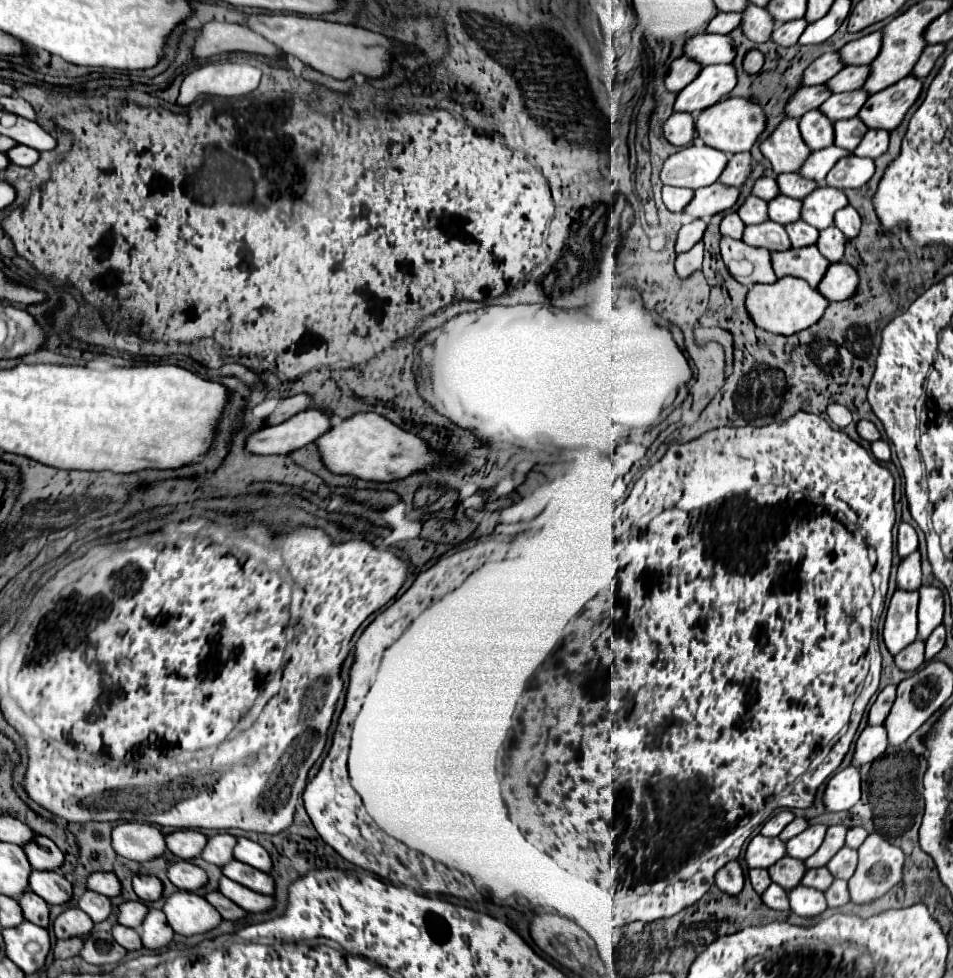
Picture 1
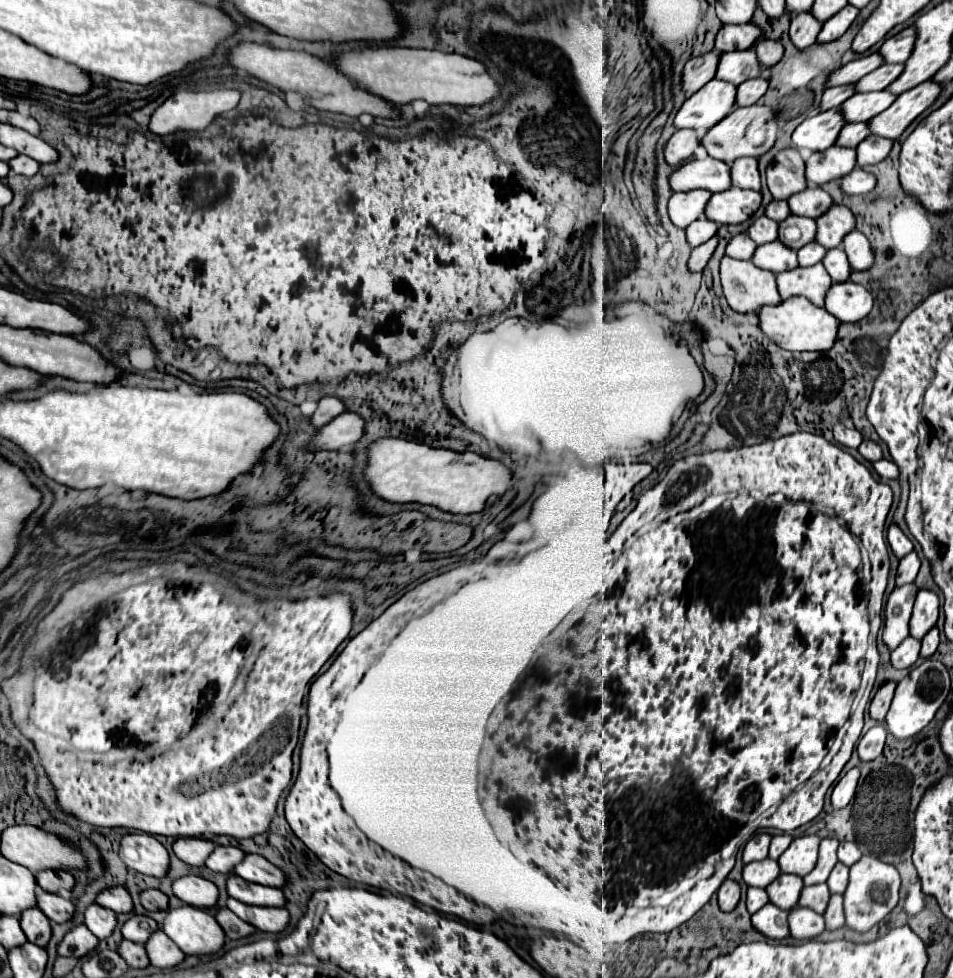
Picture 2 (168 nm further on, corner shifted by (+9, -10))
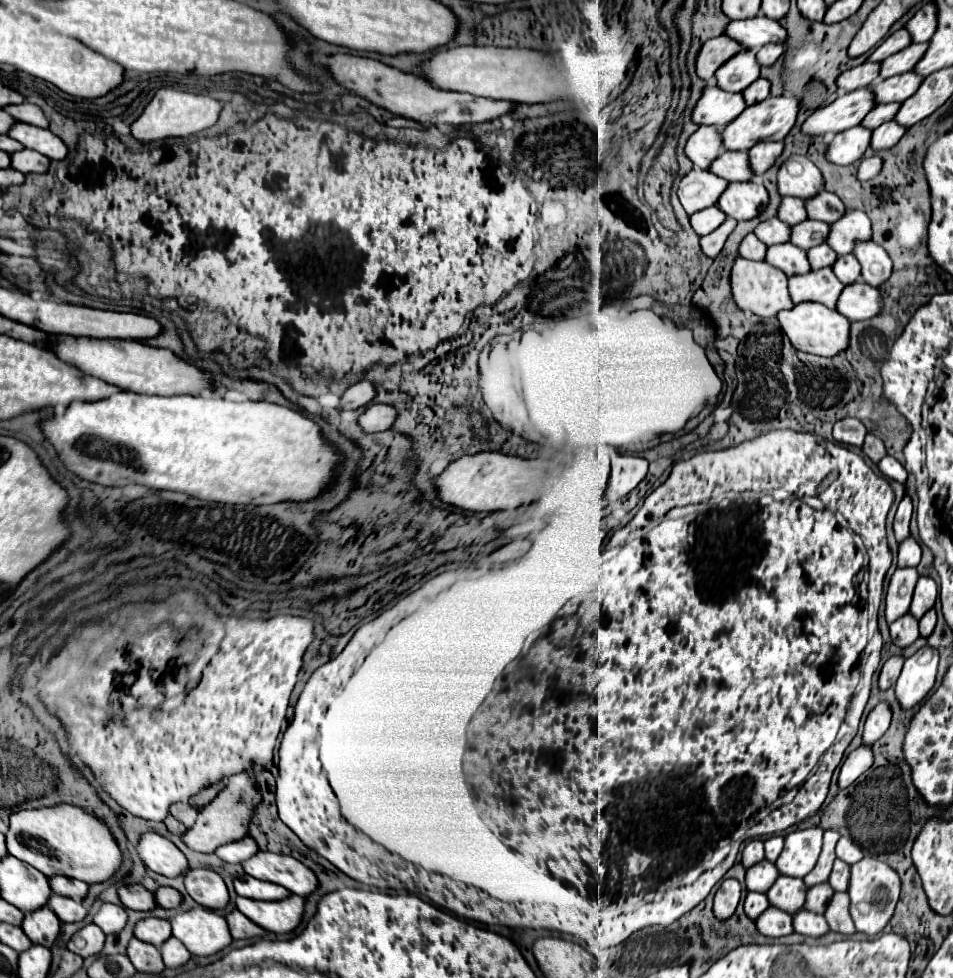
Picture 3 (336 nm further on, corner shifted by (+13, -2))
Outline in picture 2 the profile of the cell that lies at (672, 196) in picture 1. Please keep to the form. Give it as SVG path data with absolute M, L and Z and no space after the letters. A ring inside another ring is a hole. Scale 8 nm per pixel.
M690 190L690 192L674 192L668 202L668 214L670 220L686 228L690 222L704 216L704 206L708 204L708 198L712 196L710 190Z

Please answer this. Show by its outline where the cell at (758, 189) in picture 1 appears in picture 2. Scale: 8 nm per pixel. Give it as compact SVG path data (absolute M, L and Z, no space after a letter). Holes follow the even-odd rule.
M772 200L766 208L766 216L776 220L776 222L782 222L782 218L788 218L790 216L790 210L788 210L788 202L784 200Z

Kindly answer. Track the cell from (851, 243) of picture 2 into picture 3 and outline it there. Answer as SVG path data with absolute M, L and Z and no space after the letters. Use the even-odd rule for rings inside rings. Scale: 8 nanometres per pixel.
M862 240L854 246L854 256L862 266L862 280L870 286L880 286L892 272L892 260L886 250L874 240Z

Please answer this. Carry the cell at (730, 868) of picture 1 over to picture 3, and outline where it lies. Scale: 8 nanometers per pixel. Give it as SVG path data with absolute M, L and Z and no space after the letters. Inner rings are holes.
M724 880L714 896L714 916L726 920L734 914L740 902L740 884L738 880Z

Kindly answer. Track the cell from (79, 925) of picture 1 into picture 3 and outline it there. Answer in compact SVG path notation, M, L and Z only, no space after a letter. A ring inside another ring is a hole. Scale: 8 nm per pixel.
M86 924L84 928L80 928L68 942L68 950L82 956L82 958L88 958L88 956L94 956L102 950L104 946L104 932L96 926L96 924Z

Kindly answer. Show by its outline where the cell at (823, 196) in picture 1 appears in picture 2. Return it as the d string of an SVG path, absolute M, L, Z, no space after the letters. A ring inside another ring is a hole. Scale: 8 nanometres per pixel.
M834 204L824 216L816 218L816 224L818 224L816 242L828 250L838 248L844 240L844 234L856 230L854 214L846 206L838 206L838 204Z

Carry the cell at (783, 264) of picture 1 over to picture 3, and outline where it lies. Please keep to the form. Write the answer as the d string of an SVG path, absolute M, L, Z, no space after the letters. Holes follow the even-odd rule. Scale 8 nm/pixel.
M832 268L810 270L808 274L796 274L788 278L788 292L792 302L820 302L828 308L836 308L836 298L840 296L842 282L832 274Z

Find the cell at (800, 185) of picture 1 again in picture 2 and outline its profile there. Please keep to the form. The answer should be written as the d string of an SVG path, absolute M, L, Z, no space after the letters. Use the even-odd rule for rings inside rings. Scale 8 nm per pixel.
M810 186L800 194L794 194L790 200L790 210L796 216L808 216L808 218L820 218L820 214L826 214L834 200L830 198L830 194L826 194L822 188L818 186Z

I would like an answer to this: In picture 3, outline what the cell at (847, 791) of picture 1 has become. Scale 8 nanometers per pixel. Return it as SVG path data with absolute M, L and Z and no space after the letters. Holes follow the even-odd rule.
M860 746L858 750L850 752L848 758L844 760L842 768L840 768L840 778L838 778L838 788L844 790L848 788L862 772L866 772L872 766L874 758L872 758L872 750L868 746Z

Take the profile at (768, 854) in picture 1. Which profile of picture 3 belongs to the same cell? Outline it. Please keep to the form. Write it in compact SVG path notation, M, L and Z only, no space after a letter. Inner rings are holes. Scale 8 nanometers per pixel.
M764 860L764 862L758 862L756 866L750 866L746 870L746 888L748 890L754 890L754 892L768 892L768 886L772 886L772 882L780 876L778 868Z

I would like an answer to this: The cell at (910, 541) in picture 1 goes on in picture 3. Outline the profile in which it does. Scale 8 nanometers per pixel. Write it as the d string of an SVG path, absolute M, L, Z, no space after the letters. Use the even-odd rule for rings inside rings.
M904 496L902 502L898 504L898 510L896 510L896 516L894 516L894 534L896 534L898 542L908 538L910 518L912 518L912 502L910 502L908 496Z

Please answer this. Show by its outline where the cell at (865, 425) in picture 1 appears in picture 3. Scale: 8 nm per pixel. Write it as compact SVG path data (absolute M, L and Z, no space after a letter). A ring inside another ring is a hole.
M866 434L866 440L862 444L862 452L872 460L872 462L878 462L880 458L886 456L886 448L884 448L884 442L872 434Z

